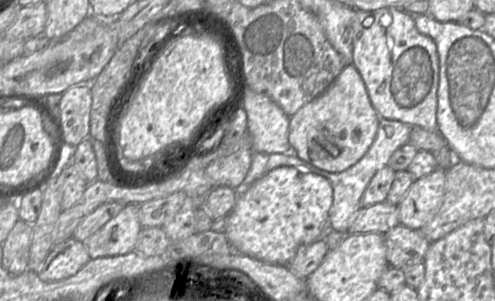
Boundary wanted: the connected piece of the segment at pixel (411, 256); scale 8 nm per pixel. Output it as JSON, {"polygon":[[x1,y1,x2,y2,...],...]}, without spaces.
{"polygon":[[397,225,384,234,389,266,406,269,424,263,431,242,419,230]]}

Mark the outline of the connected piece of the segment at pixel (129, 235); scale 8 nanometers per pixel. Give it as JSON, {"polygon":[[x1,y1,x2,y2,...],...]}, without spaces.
{"polygon":[[127,204,83,243,91,259,124,255,135,250,142,229,138,205]]}

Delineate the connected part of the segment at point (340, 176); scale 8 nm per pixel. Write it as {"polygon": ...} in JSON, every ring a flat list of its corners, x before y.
{"polygon":[[380,117,376,137,368,151,358,162,343,172,330,173,320,170,301,160,291,151,289,153,270,154,265,167,265,173,280,166,289,166,295,167,301,172,314,173,326,178,333,190,333,201,328,214,328,229,347,233,352,218,361,208,360,200,369,182,380,169,388,165,390,157,397,149,409,143,411,130,412,126,408,124]]}

